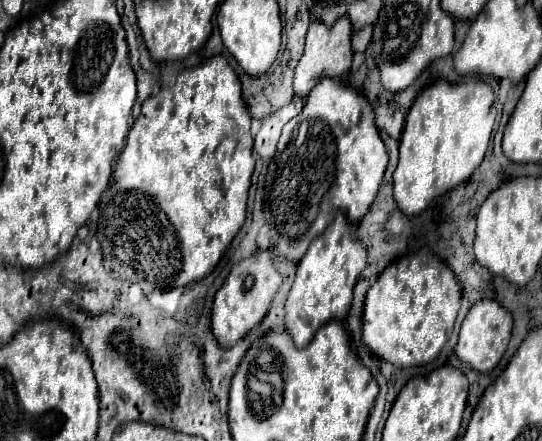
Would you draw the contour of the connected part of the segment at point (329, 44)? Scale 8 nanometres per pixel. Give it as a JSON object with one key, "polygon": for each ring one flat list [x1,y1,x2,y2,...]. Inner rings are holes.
{"polygon":[[342,16,340,20,336,20,336,24,332,24,332,28,328,28,326,24,320,24,318,20,310,22,304,54,302,54,302,58,296,66,296,74,294,74,294,92,298,96,308,96,310,90,318,84,318,80,322,80,326,76,340,78,350,70,350,64,352,64,350,36,352,36,352,24,350,24,348,16]]}

